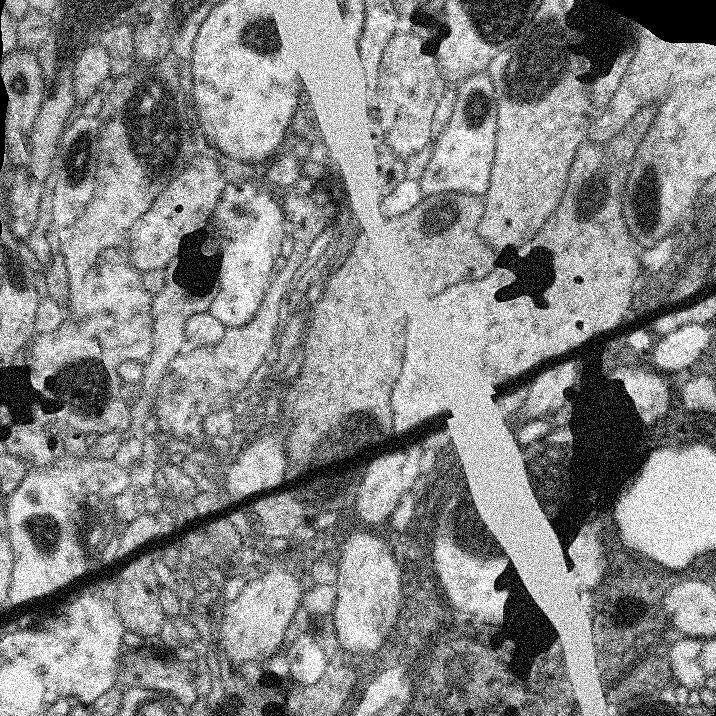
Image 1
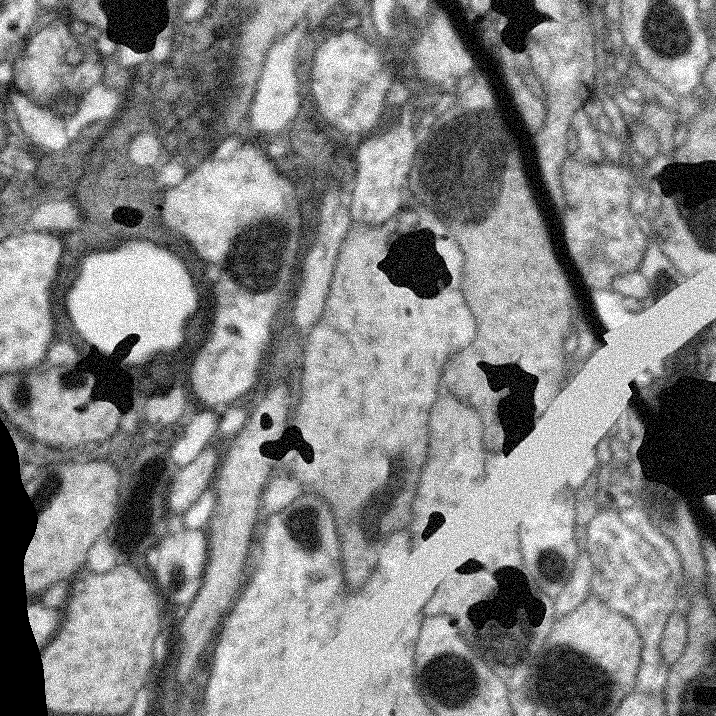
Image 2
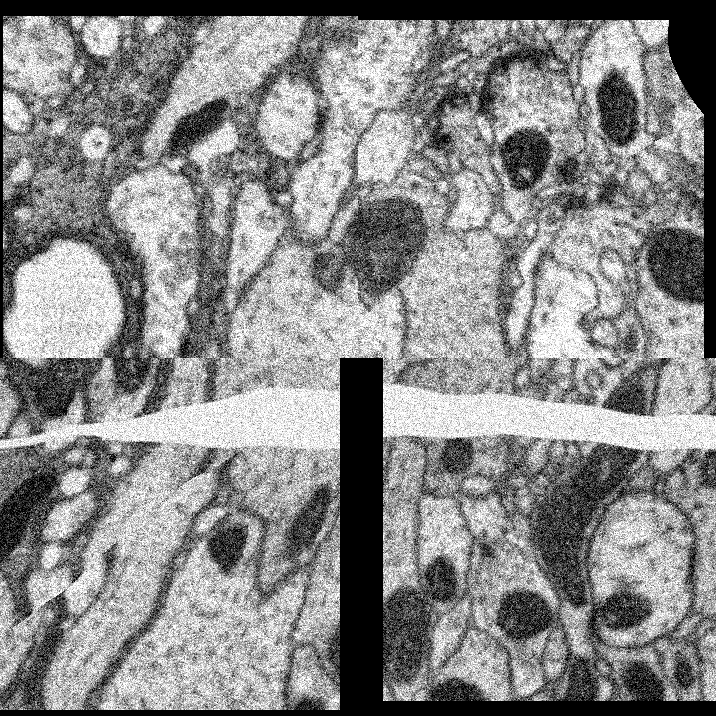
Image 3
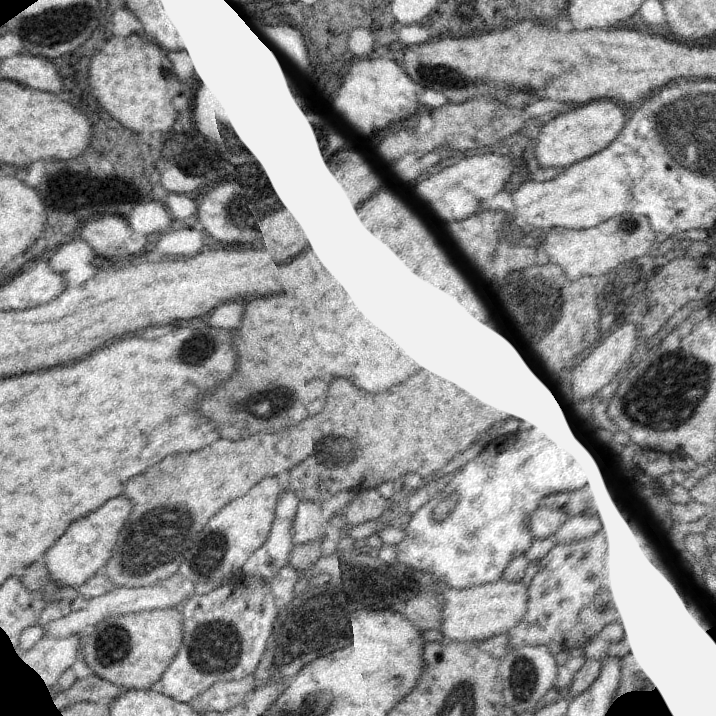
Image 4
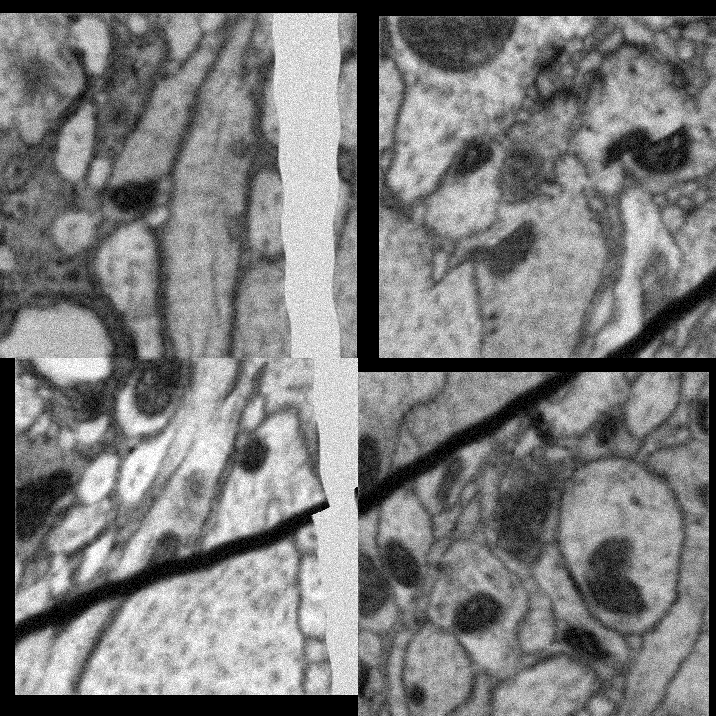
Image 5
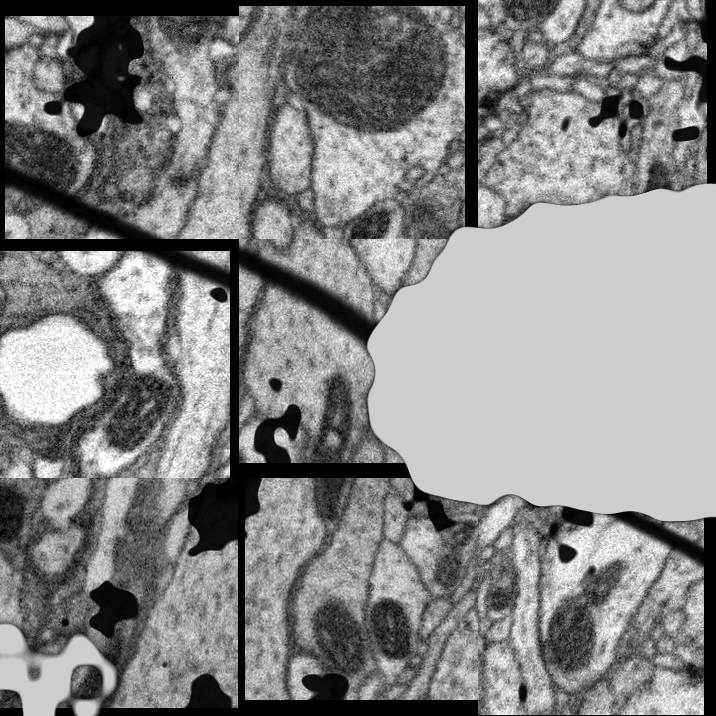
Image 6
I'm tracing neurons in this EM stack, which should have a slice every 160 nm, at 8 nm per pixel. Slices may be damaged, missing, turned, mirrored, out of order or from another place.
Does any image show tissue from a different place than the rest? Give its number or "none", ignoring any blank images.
none

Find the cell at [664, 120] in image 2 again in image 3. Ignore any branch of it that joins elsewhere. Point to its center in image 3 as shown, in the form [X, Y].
[656, 165]

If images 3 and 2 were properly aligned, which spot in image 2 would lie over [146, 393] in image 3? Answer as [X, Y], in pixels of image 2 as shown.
[240, 387]

